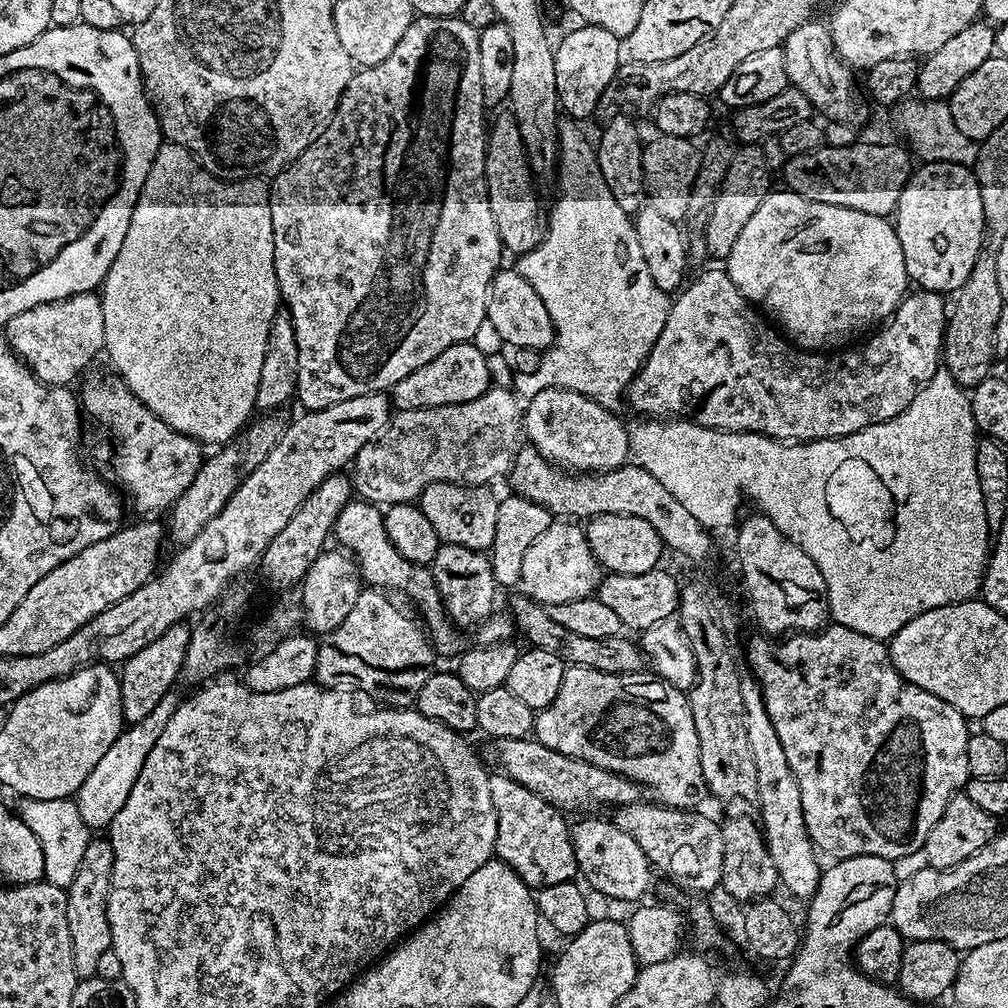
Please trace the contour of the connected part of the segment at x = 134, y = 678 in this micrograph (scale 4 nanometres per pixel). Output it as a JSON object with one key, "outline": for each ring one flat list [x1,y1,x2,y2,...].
{"outline":[[177,622,172,624,156,641,150,642,149,645,144,646,142,650,138,650,131,658,119,665,120,705,128,724,141,721,162,700,164,695,172,690,172,682,176,675,181,675,191,637,192,628,187,623]]}

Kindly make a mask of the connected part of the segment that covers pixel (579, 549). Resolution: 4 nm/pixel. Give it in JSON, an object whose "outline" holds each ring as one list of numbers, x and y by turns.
{"outline":[[554,522,542,534,538,534,534,546,526,550,526,558,522,561,522,578,519,587,523,595,539,604,549,605,558,602,574,602,583,596,591,596,600,587,602,569,600,563,594,558,594,554,588,545,588,534,583,527,580,528,576,522]]}

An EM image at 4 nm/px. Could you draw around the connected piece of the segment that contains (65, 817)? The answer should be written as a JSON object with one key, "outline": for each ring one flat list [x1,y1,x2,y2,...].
{"outline":[[21,797,16,805,17,815,26,822,38,838,43,852,44,874,47,883,67,889,82,860,82,853,92,839,92,832,77,812,73,799,30,799]]}

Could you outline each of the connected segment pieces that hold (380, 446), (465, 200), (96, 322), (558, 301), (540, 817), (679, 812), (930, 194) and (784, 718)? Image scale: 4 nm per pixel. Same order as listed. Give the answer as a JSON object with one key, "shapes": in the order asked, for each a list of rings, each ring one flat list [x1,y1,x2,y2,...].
{"shapes":[[[490,386,478,398,474,398,470,402,462,402,461,404,443,404,442,406,434,406,433,408,423,408,422,410,406,410,405,412,396,412,391,417,388,424,382,429,372,441,368,441,350,463,350,479,355,495,361,500,367,500,368,503,377,506,389,506,391,504,411,504,422,494,422,490,426,490,426,486,430,486,434,482,442,482,446,480,451,484,470,483,477,486,488,486,499,476,507,477,512,471,512,466,516,462,516,453,518,445,522,440,522,404,516,401,516,396,512,392,507,392,504,388,496,388]],[[417,15,406,34,398,38,398,46,390,50,390,58,382,58,382,62,369,68,360,68,353,74,332,115,332,121,312,139,302,154,298,154,296,160,277,176,271,177,268,188,268,226,274,234,274,274,280,300,294,322,294,342,298,346,294,400,301,404,301,409,318,411,336,402,358,398,359,395,390,390,402,382,406,374,414,374,418,366,434,362,442,350,475,341,480,327,485,327,488,290,502,264,502,245,494,218,490,214,488,187,484,177,486,120,484,124,480,117,480,108,485,107,478,66,480,33,460,19,464,18,459,15]],[[79,292,77,296,67,296,65,300,55,300,49,304,39,304,22,314,14,314,3,325,2,335,8,339,13,352,27,364,36,378,49,386,68,386,72,379,95,358,101,355,104,346,104,315,100,296,96,292]],[[571,118,559,121,555,139,558,141,558,177,560,197,547,217,543,240,535,252,525,252,515,261,514,267,534,290,546,306,552,319,556,338,551,348,541,355,538,370,534,370,530,386,532,392,547,388,574,390,590,396,603,408,619,409,622,397,628,391,628,383,635,378,650,354,658,334,668,317,669,293,654,286,646,262,642,262,642,250,638,250,638,238,633,217,610,194,602,169,598,167,595,147,580,133,581,125]],[[499,774,489,775,490,802,494,802,496,815,495,859,501,860,522,882,535,890,558,886,558,882,575,881,578,876,572,833,569,821,561,809,555,808,546,798,538,798,534,790,526,790,514,778]],[[622,804,615,809,614,823,618,830,626,830,648,856,648,863,657,873,665,872,678,883,696,892,708,892,721,887,724,851,722,850,722,827,715,824,701,810,667,808,665,804]],[[925,163,911,173,894,211,894,227,906,258,908,279,925,292,955,294,966,282,984,237,982,194,971,167]],[[832,622,815,634,804,634,799,637,800,648,775,648,767,635,756,634,748,644,748,664,752,667,751,675,760,684,762,696,766,702,766,712,770,714,770,722,774,722,774,731,778,734,778,742,782,742,782,750,786,754,786,762,790,762,790,770,798,782,798,790,802,794,802,814,806,822,808,837,821,853,824,852,833,861,854,858,855,856,877,856,893,862,899,862,903,856,912,856,921,851,926,834,934,828,934,822,942,818,942,810,952,795,968,783,968,767,966,766,966,742,970,735,969,721,950,702,942,702,934,694,906,682,892,665,888,653,888,644,875,640,866,634,858,634,858,630,850,630,846,626]]]}

